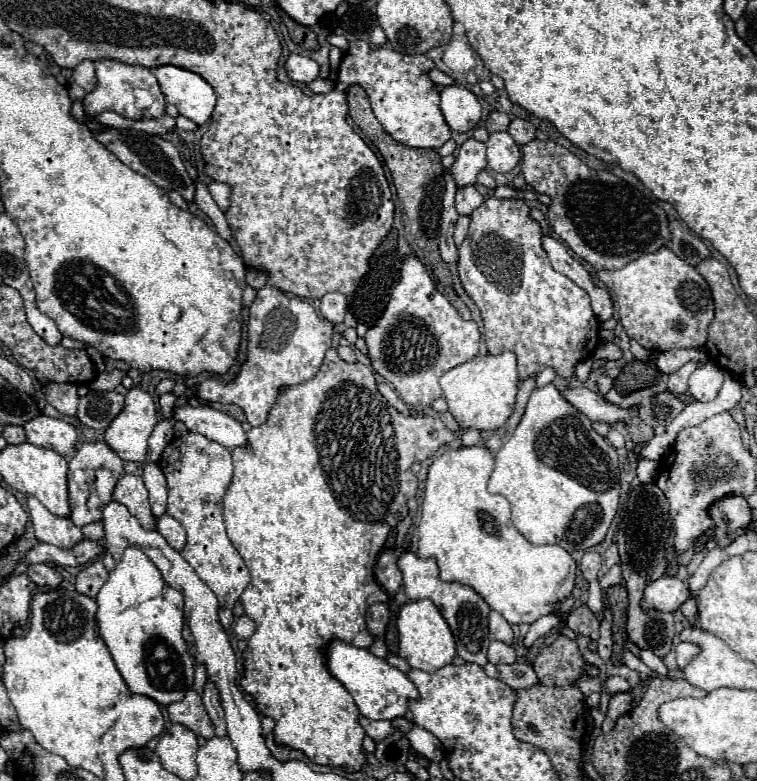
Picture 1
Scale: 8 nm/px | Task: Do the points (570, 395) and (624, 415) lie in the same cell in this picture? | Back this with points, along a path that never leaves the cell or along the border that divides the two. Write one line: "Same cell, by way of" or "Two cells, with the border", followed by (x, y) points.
Same cell, by way of (597, 409)

